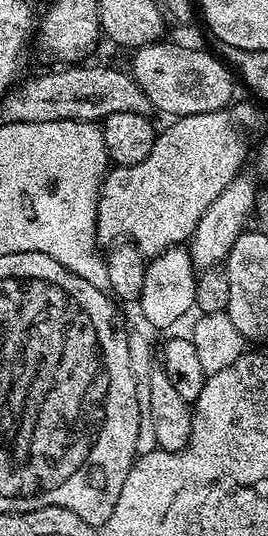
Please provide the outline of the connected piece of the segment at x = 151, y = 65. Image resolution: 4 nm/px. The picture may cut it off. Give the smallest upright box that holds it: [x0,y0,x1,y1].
[132,43,235,118]

